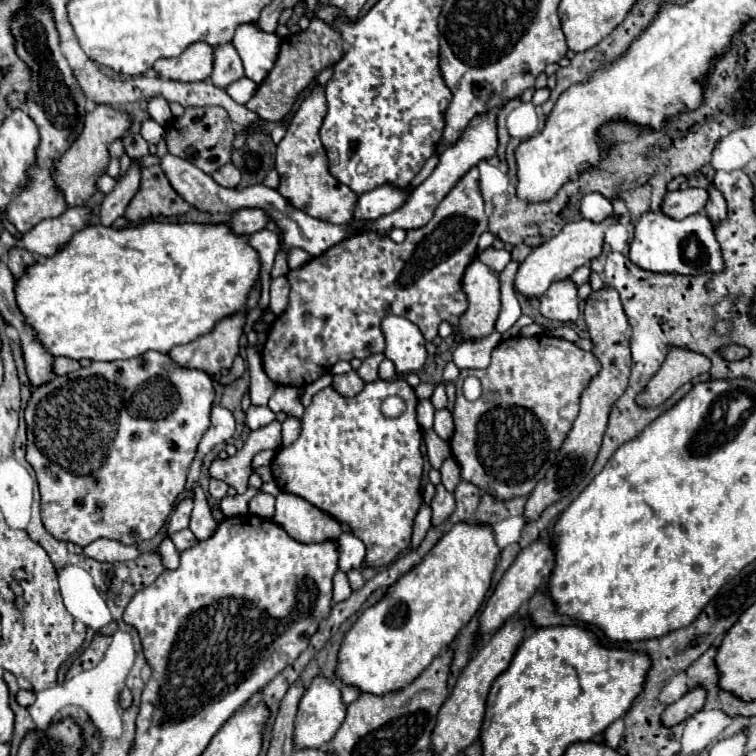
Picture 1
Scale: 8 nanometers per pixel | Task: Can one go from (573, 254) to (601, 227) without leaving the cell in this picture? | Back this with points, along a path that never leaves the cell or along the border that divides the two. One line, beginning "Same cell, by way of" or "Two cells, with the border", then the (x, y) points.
Same cell, by way of (583, 236)

